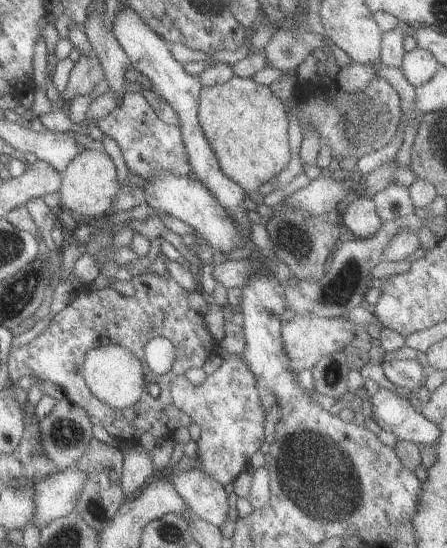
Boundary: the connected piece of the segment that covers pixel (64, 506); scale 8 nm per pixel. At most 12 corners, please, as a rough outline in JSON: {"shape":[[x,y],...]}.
{"shape":[[64,468],[34,484],[33,525],[75,510],[86,473]]}

